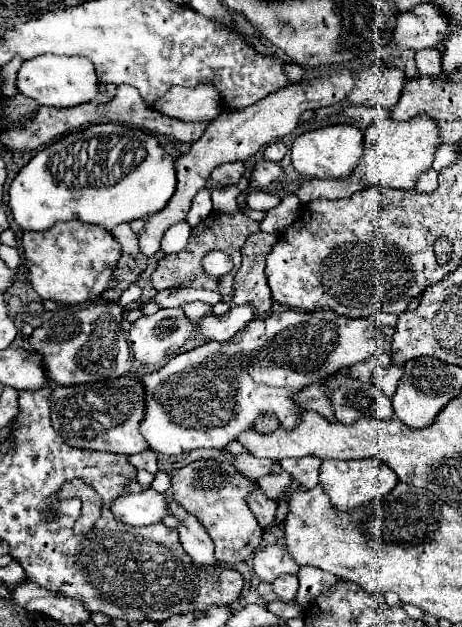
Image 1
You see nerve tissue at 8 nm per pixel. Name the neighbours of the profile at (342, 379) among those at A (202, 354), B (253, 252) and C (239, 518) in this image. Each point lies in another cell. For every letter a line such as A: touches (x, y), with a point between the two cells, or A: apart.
A: touches (332, 373)
B: apart
C: apart

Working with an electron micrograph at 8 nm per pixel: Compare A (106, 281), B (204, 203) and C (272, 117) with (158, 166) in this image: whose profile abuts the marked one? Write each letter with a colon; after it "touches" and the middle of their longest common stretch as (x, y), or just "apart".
A: touches (66, 221)
B: apart
C: touches (172, 195)

